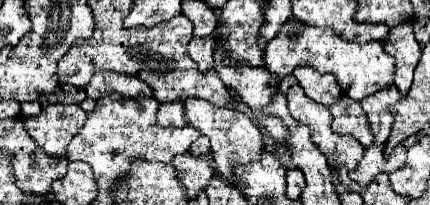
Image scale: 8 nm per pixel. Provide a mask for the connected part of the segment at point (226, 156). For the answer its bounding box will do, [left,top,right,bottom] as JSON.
[184,99,264,181]

